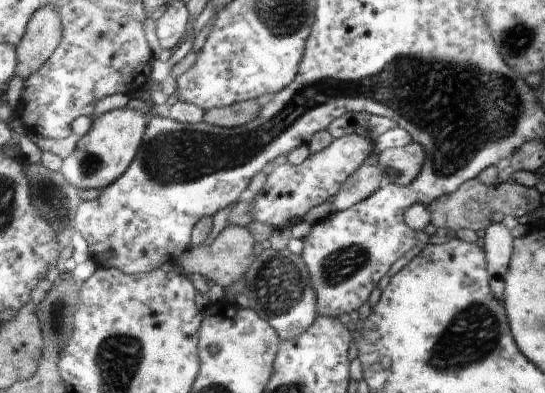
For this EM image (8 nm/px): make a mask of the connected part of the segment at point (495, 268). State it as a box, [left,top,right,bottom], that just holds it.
[484,223,513,300]

